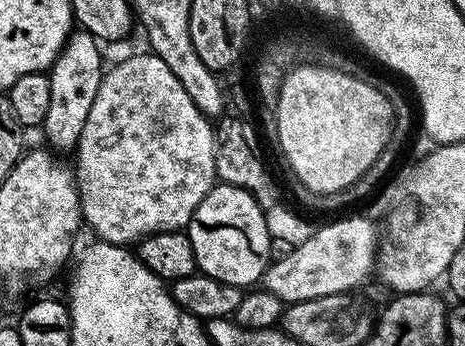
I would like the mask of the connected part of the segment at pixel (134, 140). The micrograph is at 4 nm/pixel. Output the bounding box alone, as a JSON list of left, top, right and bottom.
[73,53,217,245]

